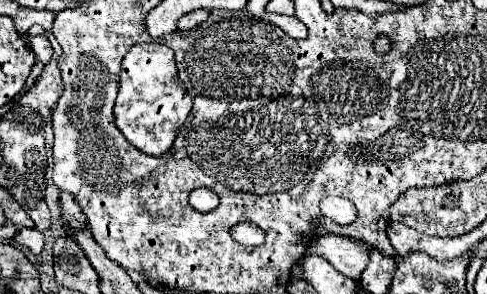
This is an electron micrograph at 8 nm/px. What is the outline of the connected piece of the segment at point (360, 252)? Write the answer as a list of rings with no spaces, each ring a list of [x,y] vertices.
[[[325,236],[311,240],[303,256],[317,254],[325,258],[331,266],[335,266],[339,272],[347,270],[347,276],[359,278],[361,270],[365,268],[365,262],[369,262],[371,250],[373,248],[365,246],[361,240],[353,240],[347,236]]]

